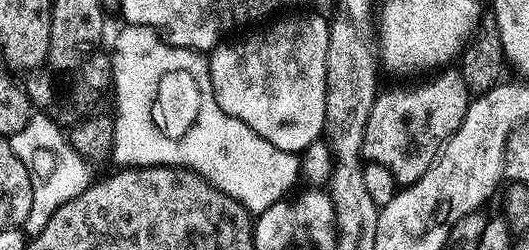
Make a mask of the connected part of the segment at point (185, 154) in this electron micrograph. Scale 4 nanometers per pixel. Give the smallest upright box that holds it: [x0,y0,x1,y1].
[112,24,300,214]

